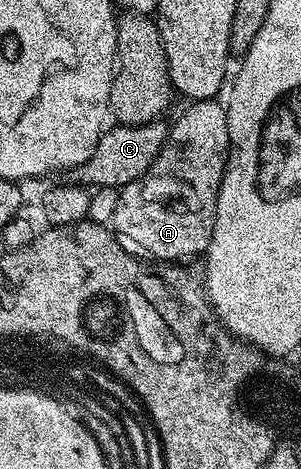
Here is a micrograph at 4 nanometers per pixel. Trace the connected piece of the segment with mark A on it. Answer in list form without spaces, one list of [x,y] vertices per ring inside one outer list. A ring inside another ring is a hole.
[[[216,99],[211,101],[193,101],[187,107],[189,109],[186,110],[176,122],[171,122],[168,130],[168,142],[162,147],[162,151],[154,159],[154,163],[151,167],[149,167],[149,169],[147,169],[138,179],[134,179],[134,183],[130,183],[119,190],[120,198],[118,199],[118,207],[114,211],[110,225],[116,234],[117,241],[120,242],[120,246],[122,246],[127,253],[131,253],[133,257],[151,259],[156,263],[161,263],[160,261],[184,261],[187,257],[198,256],[199,253],[200,256],[207,254],[208,244],[212,241],[212,228],[214,227],[214,215],[216,214],[216,200],[218,199],[220,184],[224,178],[224,170],[228,168],[228,144],[230,143],[230,135],[228,134],[228,111],[227,108]],[[171,201],[177,201],[184,209],[171,209],[171,207],[168,206]]]

